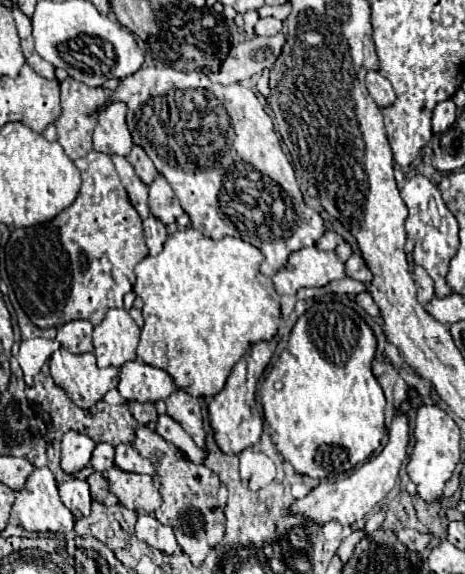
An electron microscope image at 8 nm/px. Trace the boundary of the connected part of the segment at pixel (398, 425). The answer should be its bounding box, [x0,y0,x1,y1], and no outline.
[288,401,410,525]

